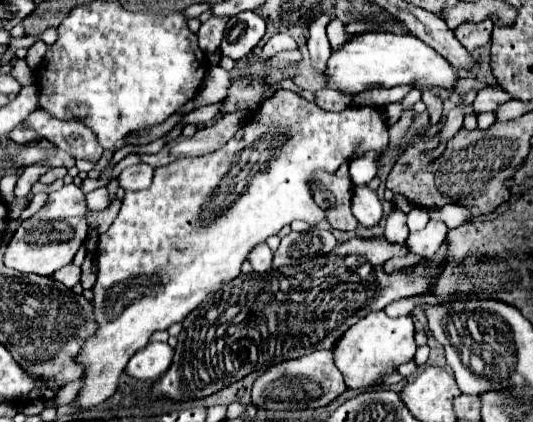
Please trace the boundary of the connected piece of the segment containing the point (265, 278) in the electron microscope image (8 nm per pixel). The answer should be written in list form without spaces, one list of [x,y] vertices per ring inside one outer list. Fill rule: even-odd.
[[[384,235],[380,237],[352,237],[348,239],[346,243],[338,245],[334,251],[330,251],[330,255],[320,255],[312,261],[306,261],[302,265],[294,265],[294,267],[274,267],[266,273],[240,273],[236,279],[232,279],[230,283],[226,283],[226,287],[222,287],[220,291],[208,295],[184,321],[182,321],[182,331],[178,335],[178,345],[174,349],[174,357],[172,357],[172,365],[170,369],[154,383],[152,387],[152,401],[156,401],[158,397],[164,397],[164,399],[170,399],[172,393],[178,393],[178,403],[182,401],[194,401],[194,399],[202,399],[202,397],[208,397],[212,393],[218,393],[220,389],[224,389],[226,385],[232,385],[236,381],[240,381],[242,377],[246,377],[248,373],[252,371],[266,371],[268,367],[272,367],[274,363],[282,363],[282,361],[288,361],[288,359],[296,359],[296,357],[302,357],[302,355],[308,355],[312,351],[318,351],[318,349],[332,349],[336,345],[336,341],[344,335],[344,331],[348,327],[352,327],[354,323],[358,323],[358,319],[366,317],[370,311],[382,311],[388,303],[392,301],[398,301],[398,299],[404,299],[404,297],[414,297],[414,295],[422,295],[422,293],[428,293],[436,281],[438,281],[438,269],[430,269],[428,273],[408,273],[408,271],[398,271],[398,273],[384,273],[384,263],[390,259],[390,257],[406,257],[410,253],[410,249],[406,247],[406,243],[390,243],[386,241]]]

